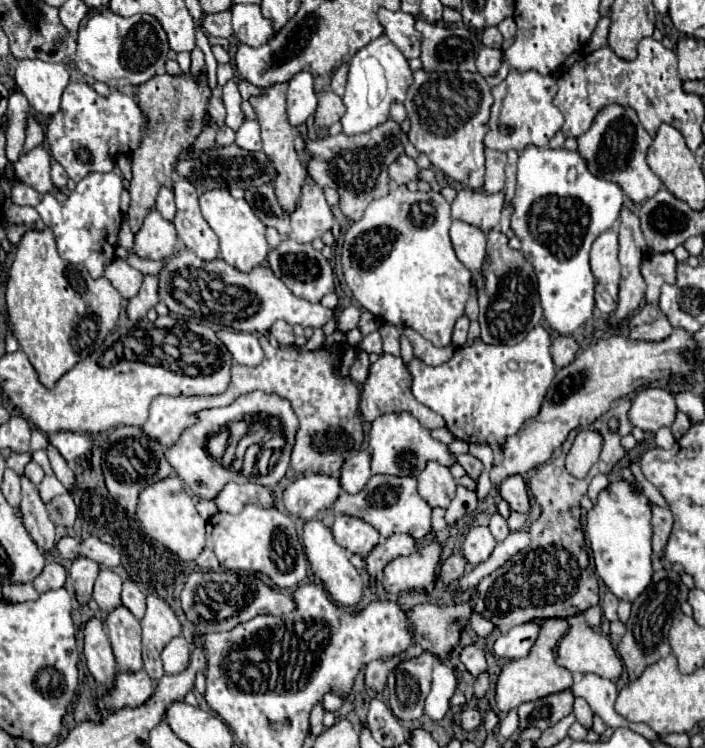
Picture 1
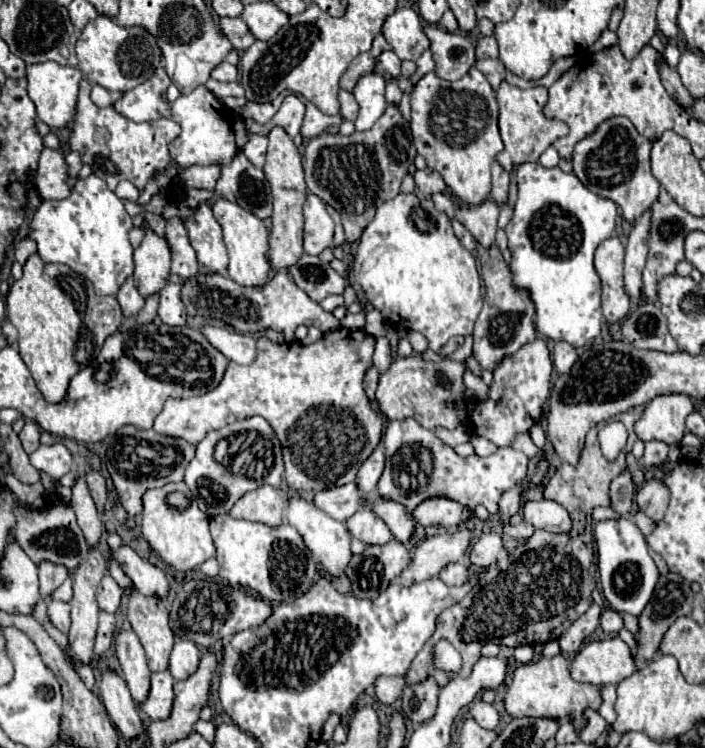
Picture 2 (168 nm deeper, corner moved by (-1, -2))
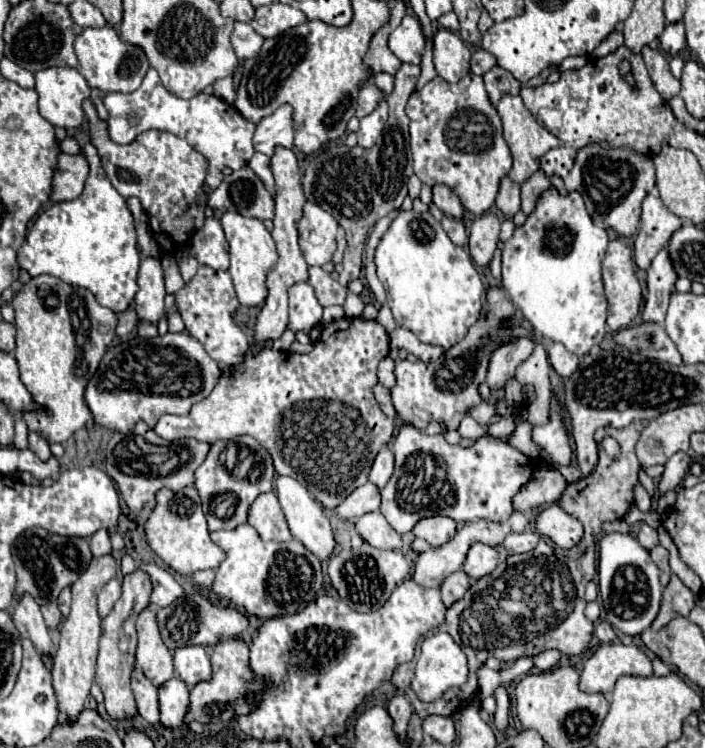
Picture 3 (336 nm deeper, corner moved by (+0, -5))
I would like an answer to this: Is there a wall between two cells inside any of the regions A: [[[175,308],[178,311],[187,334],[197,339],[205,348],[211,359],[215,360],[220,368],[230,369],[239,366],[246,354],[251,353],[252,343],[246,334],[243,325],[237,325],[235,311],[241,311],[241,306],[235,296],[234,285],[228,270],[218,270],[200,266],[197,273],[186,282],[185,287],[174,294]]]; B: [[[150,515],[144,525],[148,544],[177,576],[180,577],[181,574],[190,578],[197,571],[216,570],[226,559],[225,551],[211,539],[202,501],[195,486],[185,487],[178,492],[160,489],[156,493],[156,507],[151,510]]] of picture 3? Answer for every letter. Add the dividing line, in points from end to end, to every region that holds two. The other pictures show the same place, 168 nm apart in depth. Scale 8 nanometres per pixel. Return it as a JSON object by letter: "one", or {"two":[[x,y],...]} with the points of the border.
{"A":"one","B":"one"}

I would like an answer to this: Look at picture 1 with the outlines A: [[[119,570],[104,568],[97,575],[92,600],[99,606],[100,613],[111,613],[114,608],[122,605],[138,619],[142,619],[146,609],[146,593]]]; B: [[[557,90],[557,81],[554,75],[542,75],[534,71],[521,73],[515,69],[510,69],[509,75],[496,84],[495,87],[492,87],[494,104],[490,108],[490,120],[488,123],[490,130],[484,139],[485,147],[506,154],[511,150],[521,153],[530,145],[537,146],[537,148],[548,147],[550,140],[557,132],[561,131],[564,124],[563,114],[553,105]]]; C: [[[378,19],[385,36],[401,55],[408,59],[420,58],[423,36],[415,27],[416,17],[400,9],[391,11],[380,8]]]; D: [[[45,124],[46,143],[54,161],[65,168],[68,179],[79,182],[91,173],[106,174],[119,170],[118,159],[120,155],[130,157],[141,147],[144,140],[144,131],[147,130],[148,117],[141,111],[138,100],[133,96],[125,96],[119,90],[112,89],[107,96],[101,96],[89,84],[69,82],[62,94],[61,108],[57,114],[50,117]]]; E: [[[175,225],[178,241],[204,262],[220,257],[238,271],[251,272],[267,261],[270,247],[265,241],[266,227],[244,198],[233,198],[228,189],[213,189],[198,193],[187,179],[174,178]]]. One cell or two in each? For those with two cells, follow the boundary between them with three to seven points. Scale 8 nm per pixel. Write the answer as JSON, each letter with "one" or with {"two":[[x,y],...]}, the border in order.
{"A":{"two":[[124,578],[121,582],[119,595],[121,604]]},"B":"one","C":"one","D":"one","E":{"two":[[200,193],[198,198],[200,211],[218,240],[220,256]]}}

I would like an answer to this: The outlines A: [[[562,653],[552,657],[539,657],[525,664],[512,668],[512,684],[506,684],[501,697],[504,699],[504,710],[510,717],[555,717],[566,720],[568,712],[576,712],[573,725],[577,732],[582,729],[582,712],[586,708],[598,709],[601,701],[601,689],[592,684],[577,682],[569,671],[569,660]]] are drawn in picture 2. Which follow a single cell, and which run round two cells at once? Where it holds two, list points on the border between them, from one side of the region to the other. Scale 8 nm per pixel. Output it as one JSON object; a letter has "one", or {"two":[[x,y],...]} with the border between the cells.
{"A":"one"}

